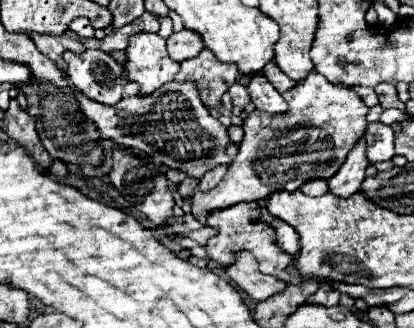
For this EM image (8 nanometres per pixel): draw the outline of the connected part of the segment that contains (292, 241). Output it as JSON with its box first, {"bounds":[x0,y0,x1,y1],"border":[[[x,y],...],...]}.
{"bounds":[265,212,299,258],"border":[[[265,212],[265,218],[274,218],[272,219],[270,225],[277,232],[277,245],[279,246],[279,248],[281,248],[281,250],[289,252],[292,258],[295,258],[297,251],[299,249],[299,236],[294,230],[294,228],[289,226],[282,220],[271,216],[271,214],[267,214],[267,212]]]}

